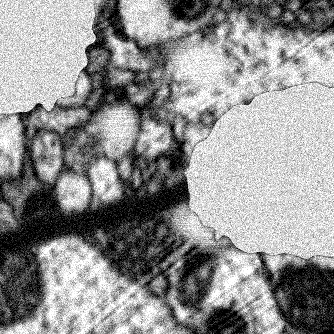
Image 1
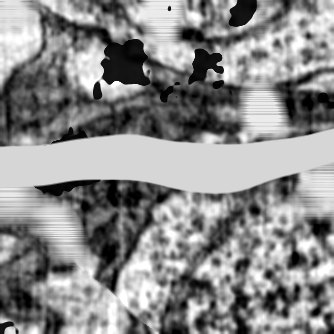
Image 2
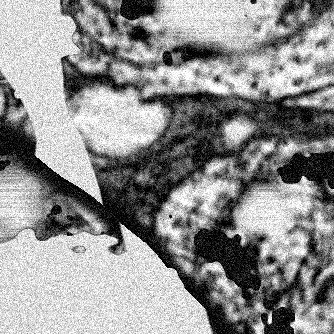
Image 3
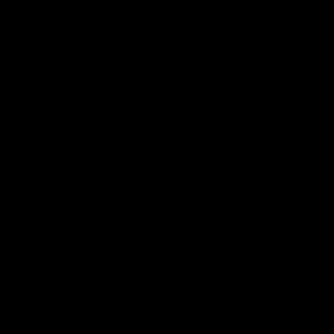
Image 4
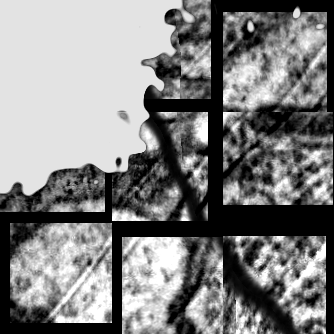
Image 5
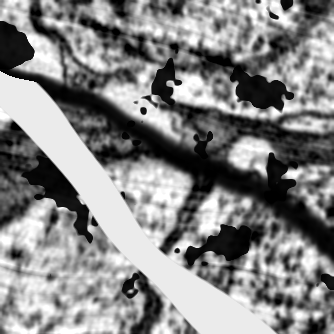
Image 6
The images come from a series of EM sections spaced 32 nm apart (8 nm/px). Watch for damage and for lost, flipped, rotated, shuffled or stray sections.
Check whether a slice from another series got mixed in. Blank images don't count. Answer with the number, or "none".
1

